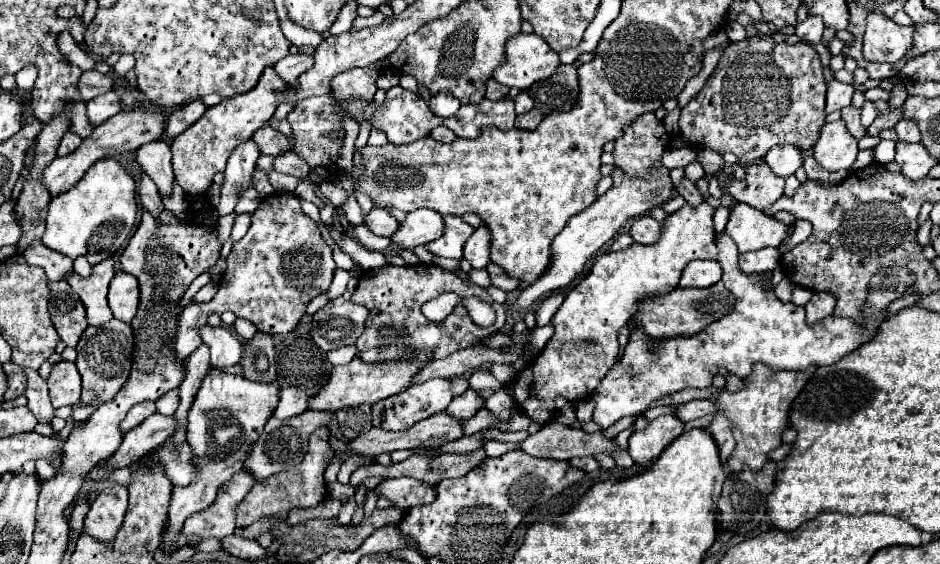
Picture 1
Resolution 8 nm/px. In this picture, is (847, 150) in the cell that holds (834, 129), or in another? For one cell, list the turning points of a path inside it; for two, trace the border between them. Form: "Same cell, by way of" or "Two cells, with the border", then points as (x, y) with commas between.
Same cell, by way of (839, 140)

